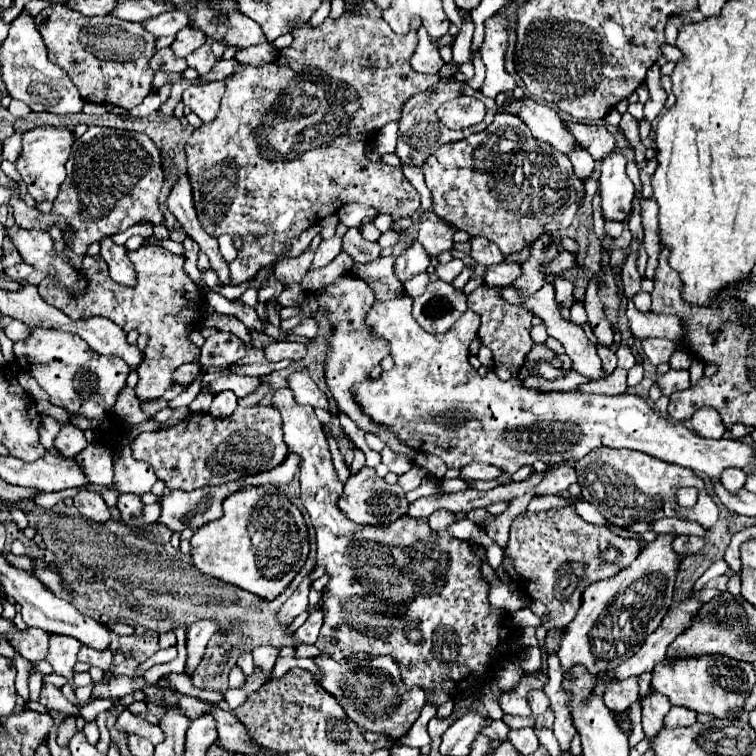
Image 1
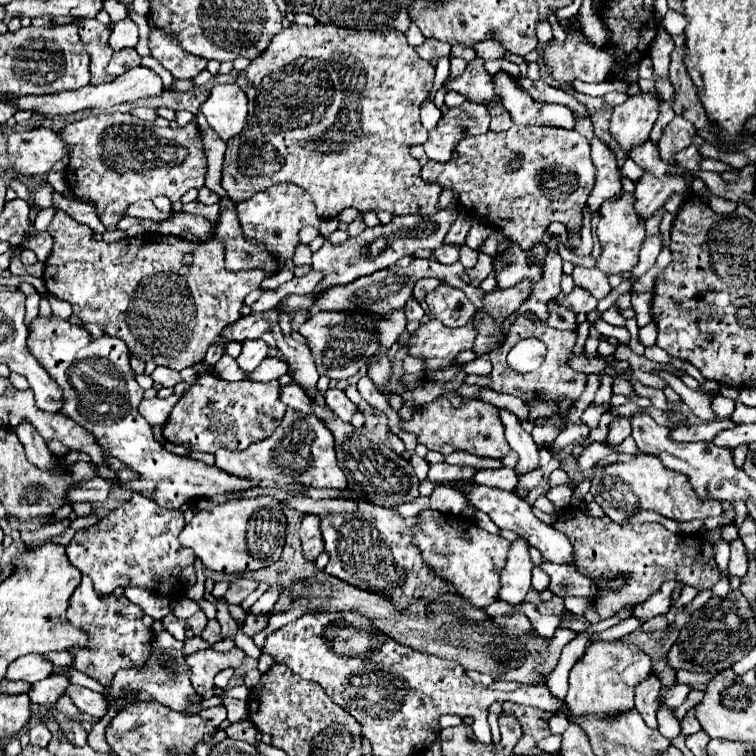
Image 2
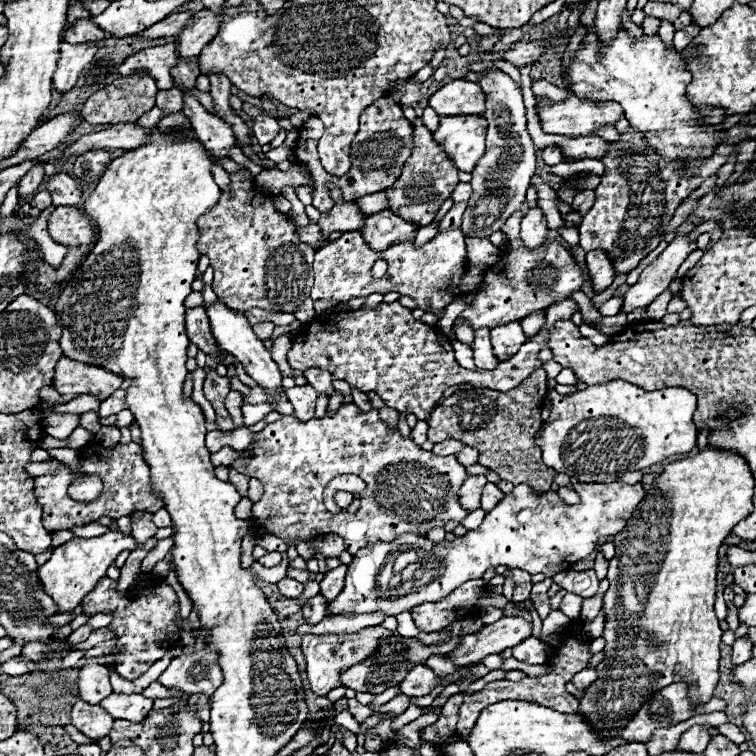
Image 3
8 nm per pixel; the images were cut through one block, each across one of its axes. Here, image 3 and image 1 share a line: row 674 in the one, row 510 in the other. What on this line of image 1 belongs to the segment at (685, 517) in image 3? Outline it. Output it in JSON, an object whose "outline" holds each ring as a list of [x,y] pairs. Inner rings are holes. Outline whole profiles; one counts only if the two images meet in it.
{"outline":[[[598,448],[576,462],[576,474],[578,474],[578,484],[582,488],[582,498],[598,506],[598,512],[616,526],[628,526],[644,520],[654,522],[658,518],[676,516],[680,520],[698,522],[702,528],[708,530],[718,520],[718,506],[714,498],[706,492],[704,482],[692,470],[660,462],[636,450]],[[682,486],[694,486],[698,490],[698,502],[694,508],[680,508],[676,504],[676,490]]]}

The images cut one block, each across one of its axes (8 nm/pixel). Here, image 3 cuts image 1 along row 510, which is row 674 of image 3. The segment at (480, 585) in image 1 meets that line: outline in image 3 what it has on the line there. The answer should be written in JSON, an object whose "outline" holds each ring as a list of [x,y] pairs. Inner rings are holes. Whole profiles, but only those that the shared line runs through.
{"outline":[[[370,626],[354,634],[304,634],[302,652],[306,656],[312,692],[318,696],[326,696],[330,690],[340,688],[340,672],[344,672],[344,668],[350,668],[352,664],[358,664],[360,660],[366,660],[368,656],[372,656],[372,652],[378,652],[382,642],[390,644],[390,638],[400,640],[402,636],[396,630],[386,630],[382,626]]]}

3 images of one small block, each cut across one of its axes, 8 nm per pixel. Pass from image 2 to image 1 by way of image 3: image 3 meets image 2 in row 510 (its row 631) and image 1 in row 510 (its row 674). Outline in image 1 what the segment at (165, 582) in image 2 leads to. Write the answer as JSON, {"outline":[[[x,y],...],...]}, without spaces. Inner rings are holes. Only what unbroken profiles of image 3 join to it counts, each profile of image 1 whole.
{"outline":[[[120,494],[118,498],[118,510],[122,512],[124,520],[130,520],[132,516],[140,516],[140,498],[134,494]]]}

